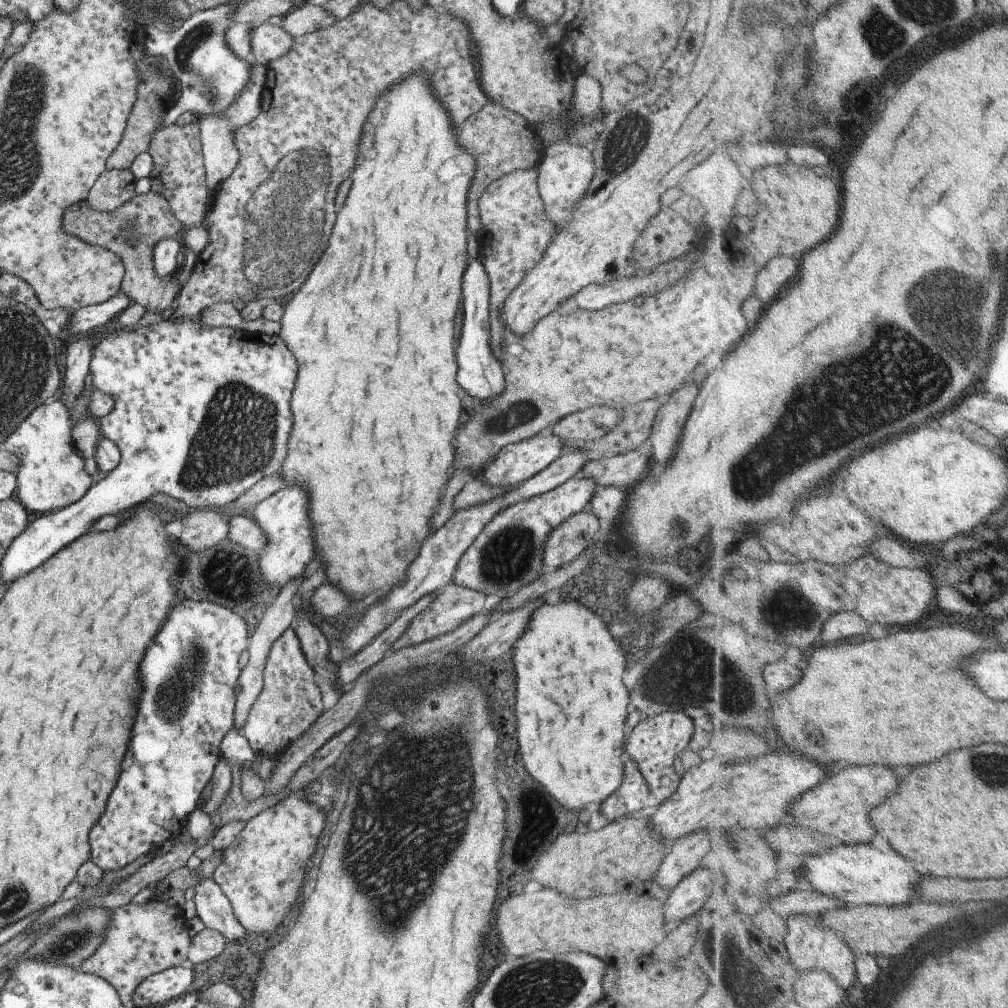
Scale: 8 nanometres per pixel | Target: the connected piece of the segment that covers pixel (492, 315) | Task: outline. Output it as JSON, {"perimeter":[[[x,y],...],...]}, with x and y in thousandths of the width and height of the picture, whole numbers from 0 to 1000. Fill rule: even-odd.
{"perimeter":[[[533,165],[522,168],[505,166],[503,173],[486,181],[473,197],[476,225],[471,235],[474,240],[474,254],[481,265],[486,286],[484,340],[493,359],[499,335],[496,305],[501,295],[517,280],[520,272],[537,258],[538,252],[554,229],[540,211],[532,184],[533,172]]]}

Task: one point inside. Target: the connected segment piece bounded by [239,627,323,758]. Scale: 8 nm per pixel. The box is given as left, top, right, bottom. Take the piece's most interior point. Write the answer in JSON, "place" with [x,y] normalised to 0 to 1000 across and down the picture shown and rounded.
{"place":[287,696]}

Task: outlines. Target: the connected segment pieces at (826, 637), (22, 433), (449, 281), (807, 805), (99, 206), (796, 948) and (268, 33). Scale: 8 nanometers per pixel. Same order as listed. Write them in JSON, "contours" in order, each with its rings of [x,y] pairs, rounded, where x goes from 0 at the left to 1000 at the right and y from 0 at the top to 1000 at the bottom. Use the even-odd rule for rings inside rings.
{"contours":[[[[836,606],[826,610],[815,625],[815,637],[832,639],[832,635],[858,631],[864,618],[852,608]]],[[[53,395],[34,405],[2,438],[1,444],[15,450],[20,456],[13,468],[16,476],[15,492],[25,506],[35,510],[38,508],[40,512],[54,509],[78,496],[87,487],[92,476],[82,465],[83,455],[75,450],[71,442],[71,425],[67,405]]],[[[412,73],[404,77],[400,83],[380,93],[366,113],[360,135],[356,141],[356,155],[352,159],[352,169],[348,173],[348,188],[334,210],[330,234],[326,242],[302,281],[290,292],[289,296],[279,296],[277,302],[282,305],[278,313],[276,334],[280,336],[295,360],[295,373],[292,377],[291,395],[287,397],[290,413],[290,427],[286,431],[286,445],[282,457],[278,458],[275,468],[278,469],[283,482],[301,482],[307,490],[307,518],[311,520],[311,546],[314,556],[322,560],[324,577],[332,579],[348,597],[358,597],[370,587],[376,587],[380,593],[388,581],[396,581],[402,575],[404,562],[414,554],[416,542],[426,528],[428,512],[436,500],[436,486],[447,472],[449,462],[449,427],[455,419],[455,395],[453,395],[453,379],[451,379],[451,343],[453,335],[449,329],[449,317],[455,306],[455,280],[457,272],[463,264],[463,248],[461,248],[461,192],[468,180],[472,168],[472,155],[463,149],[455,149],[451,145],[451,135],[445,127],[445,117],[436,101],[428,95],[424,87],[424,77]]],[[[843,760],[797,788],[784,804],[787,812],[785,817],[813,824],[816,828],[824,827],[838,839],[865,837],[870,828],[863,816],[863,808],[888,787],[888,782],[890,770],[876,760]]],[[[127,167],[104,168],[87,188],[85,202],[95,209],[111,209],[134,192],[133,183]]],[[[796,908],[795,910],[784,910],[779,913],[783,920],[783,925],[779,929],[777,936],[783,947],[783,954],[787,957],[793,966],[801,965],[809,961],[820,963],[827,971],[831,973],[831,977],[837,982],[844,979],[850,979],[849,952],[850,948],[845,940],[825,923],[818,922],[812,917],[812,909]]],[[[265,22],[250,26],[248,30],[248,60],[264,65],[266,62],[285,54],[291,41],[292,37],[282,31],[281,27],[268,25]]]]}

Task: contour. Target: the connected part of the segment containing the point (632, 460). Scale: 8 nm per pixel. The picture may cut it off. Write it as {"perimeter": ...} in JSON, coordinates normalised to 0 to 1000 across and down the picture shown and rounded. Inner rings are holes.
{"perimeter":[[[639,444],[621,449],[584,455],[575,462],[572,473],[584,475],[591,483],[626,484],[630,477],[642,471],[646,456]]]}

